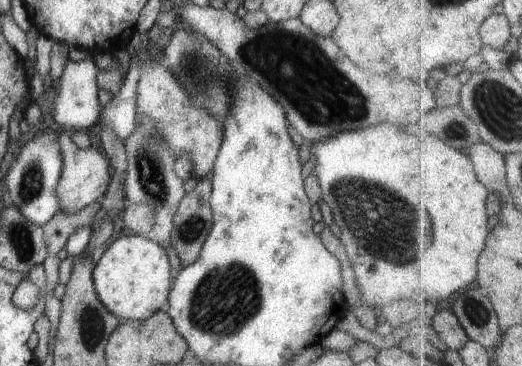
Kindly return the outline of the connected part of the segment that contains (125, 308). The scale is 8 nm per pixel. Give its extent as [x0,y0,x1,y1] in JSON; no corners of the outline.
[92,235,171,321]

